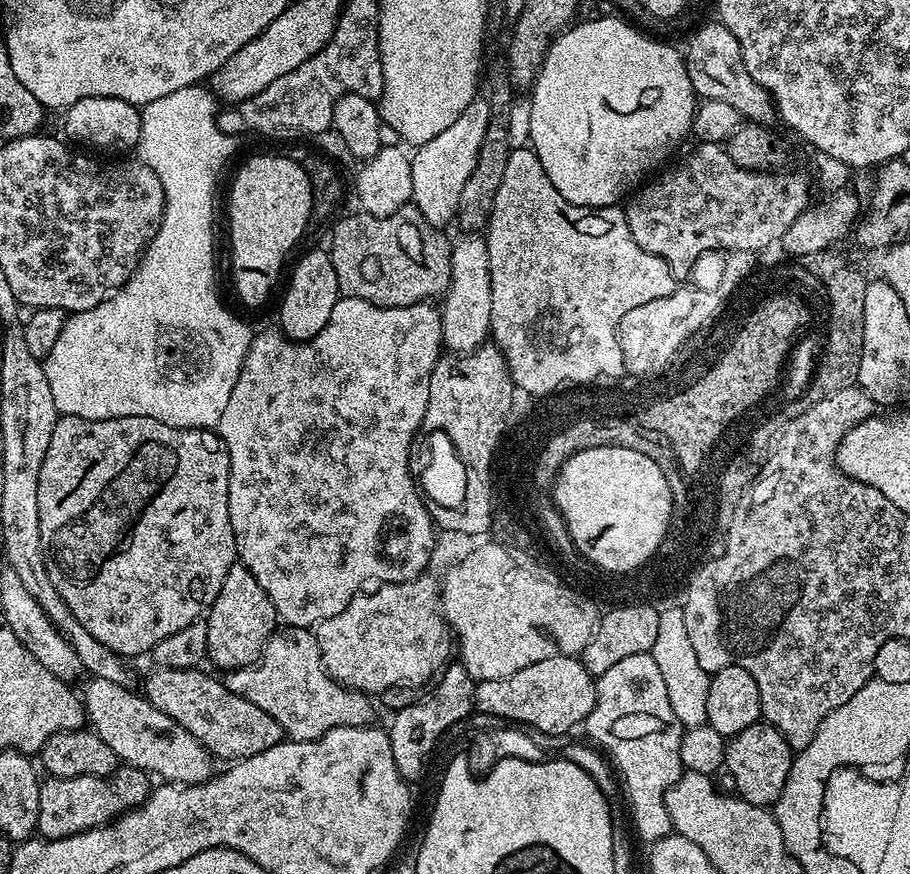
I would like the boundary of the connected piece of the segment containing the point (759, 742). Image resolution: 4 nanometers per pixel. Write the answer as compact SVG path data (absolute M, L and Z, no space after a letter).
M761 722L754 726L746 726L738 735L727 741L724 749L724 768L732 775L732 784L740 799L750 802L759 808L775 805L776 800L782 794L786 786L786 778L792 769L792 748L786 742L784 735L767 722Z

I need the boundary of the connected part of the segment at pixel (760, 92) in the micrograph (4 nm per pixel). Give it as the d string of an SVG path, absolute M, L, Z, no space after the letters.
M719 22L702 25L689 38L688 49L685 47L682 55L686 70L690 74L692 88L695 90L697 97L726 102L728 105L734 106L734 110L738 110L741 117L757 124L768 126L773 123L772 119L774 121L777 119L778 113L776 105L772 102L772 95L762 86L758 86L758 82L754 82L754 78L750 78L750 70L746 70L746 62L742 62L742 50L738 46L738 38L734 38L734 34L730 34L730 30L726 25Z

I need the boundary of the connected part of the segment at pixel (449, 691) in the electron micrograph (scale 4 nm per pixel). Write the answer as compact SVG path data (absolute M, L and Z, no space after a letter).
M452 662L443 669L439 677L440 685L432 692L432 697L425 704L408 704L392 720L392 728L387 729L390 738L390 750L394 752L394 766L398 766L405 781L412 782L415 776L424 772L424 763L428 755L436 748L440 735L447 728L455 726L459 720L473 715L476 703L476 685L472 675L464 669L463 664Z

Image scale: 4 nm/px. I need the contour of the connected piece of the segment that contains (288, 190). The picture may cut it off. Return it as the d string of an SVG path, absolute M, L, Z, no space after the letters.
M256 156L237 170L228 196L228 236L232 239L232 284L246 307L260 308L267 302L284 268L284 259L311 220L310 178L299 159Z

